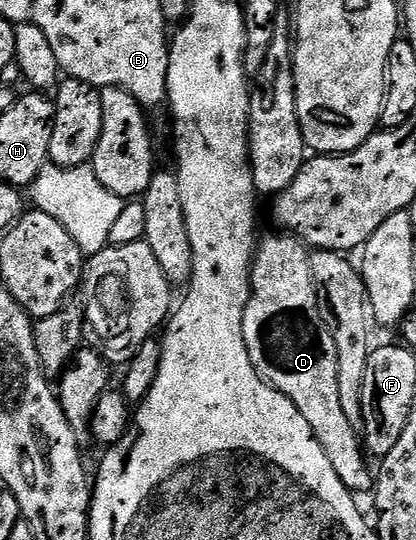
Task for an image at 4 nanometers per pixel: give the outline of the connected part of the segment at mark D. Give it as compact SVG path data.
M276 235L280 236L268 236L265 240L263 237L257 243L252 258L252 293L246 302L246 314L242 318L250 362L254 362L263 380L268 381L283 396L290 398L294 406L298 406L298 414L302 414L302 418L310 422L314 438L318 438L322 450L326 450L330 466L338 470L338 478L342 478L344 485L354 494L371 493L374 488L374 472L371 467L368 469L369 457L366 455L361 433L350 426L350 418L346 418L346 413L342 410L341 395L338 394L338 350L334 350L334 338L330 338L330 330L318 306L318 294L314 278L310 274L309 249L304 241L294 235Z

